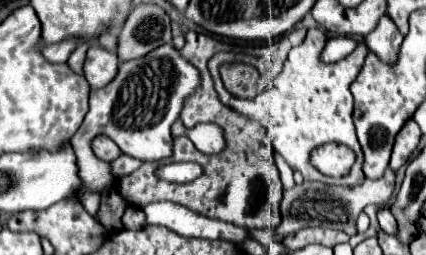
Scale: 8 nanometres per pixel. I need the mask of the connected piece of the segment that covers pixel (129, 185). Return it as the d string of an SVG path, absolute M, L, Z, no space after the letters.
M190 30L186 34L186 44L180 50L182 58L186 58L192 66L200 70L200 86L194 96L186 98L186 104L182 108L182 122L186 128L194 128L196 124L202 122L212 122L218 124L224 130L226 147L218 154L202 154L196 150L192 140L184 134L174 138L174 154L166 162L196 162L202 166L202 174L186 184L176 184L176 182L166 182L156 176L154 164L142 164L136 172L130 176L124 176L118 180L118 190L126 198L128 204L132 206L144 206L150 202L162 202L170 200L176 204L182 204L202 216L208 218L218 218L248 230L254 228L276 228L280 224L280 200L282 200L282 182L280 174L274 162L274 148L266 142L266 136L262 132L262 126L230 106L222 104L216 90L210 72L206 68L208 60L218 54L218 52L234 52L236 46L214 40L208 34L198 34Z

